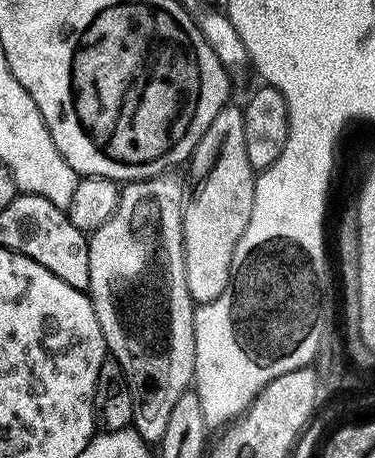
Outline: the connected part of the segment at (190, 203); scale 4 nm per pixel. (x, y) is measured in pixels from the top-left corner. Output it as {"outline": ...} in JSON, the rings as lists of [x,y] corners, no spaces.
{"outline":[[[225,110],[220,113],[218,117],[218,129],[224,137],[220,140],[220,149],[216,152],[216,161],[212,164],[212,169],[204,176],[204,181],[197,186],[196,189],[191,189],[190,195],[187,197],[184,205],[184,257],[186,258],[186,286],[190,290],[193,301],[199,302],[201,305],[206,306],[211,300],[217,300],[222,294],[222,290],[226,290],[228,285],[228,279],[230,278],[230,270],[232,269],[232,259],[234,258],[234,246],[238,246],[238,238],[242,238],[242,234],[246,230],[246,226],[250,222],[250,214],[252,213],[252,207],[254,206],[254,190],[256,189],[256,177],[257,173],[254,171],[250,162],[250,157],[246,154],[246,135],[243,134],[243,120],[244,117],[239,111],[231,112],[231,110]]]}

